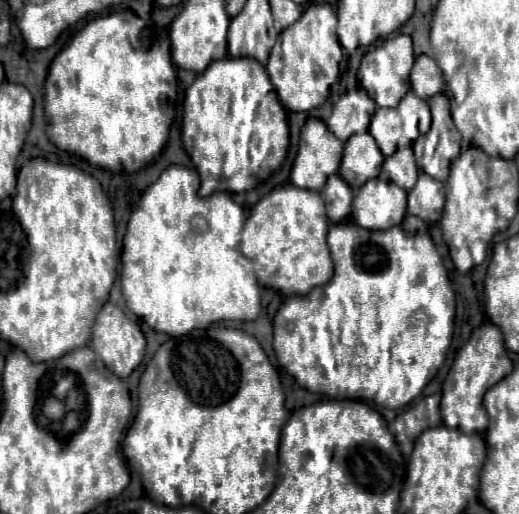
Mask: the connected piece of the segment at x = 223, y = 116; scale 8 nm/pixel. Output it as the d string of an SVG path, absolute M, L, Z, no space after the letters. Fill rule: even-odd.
M223 58L223 60L211 62L207 66L207 70L203 74L199 74L197 80L185 92L185 102L183 102L183 134L181 134L181 138L183 138L185 152L189 154L191 162L195 164L195 168L197 168L197 172L201 176L201 190L199 190L201 196L211 196L213 192L245 192L245 190L255 186L255 180L261 182L261 180L269 178L281 166L281 162L285 160L285 154L287 154L287 148L289 148L289 128L287 128L285 108L281 106L281 102L279 102L279 98L277 98L277 94L273 89L273 84L269 82L267 70L255 58Z

